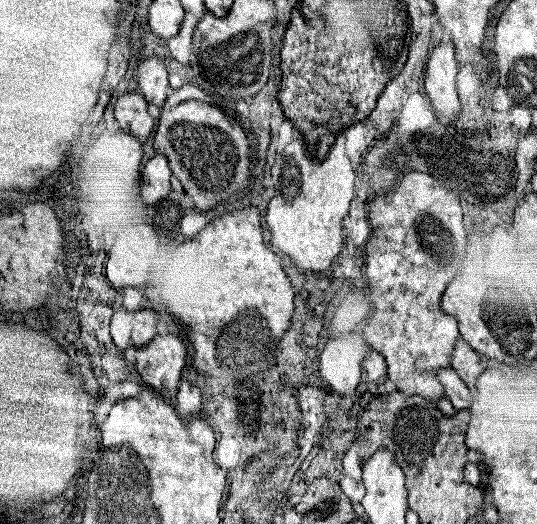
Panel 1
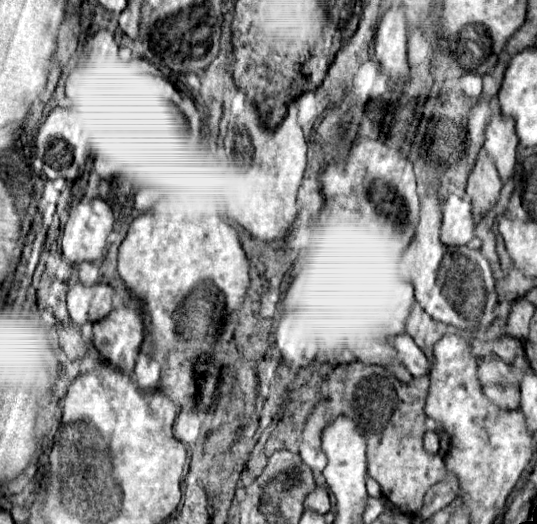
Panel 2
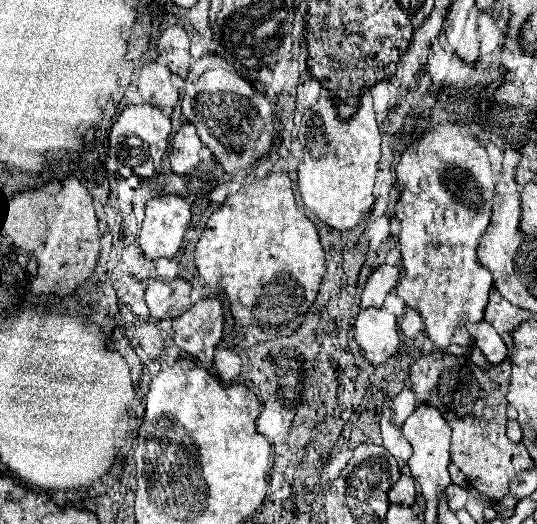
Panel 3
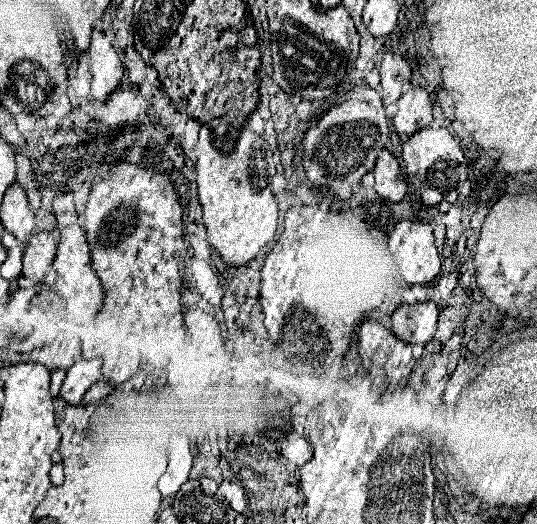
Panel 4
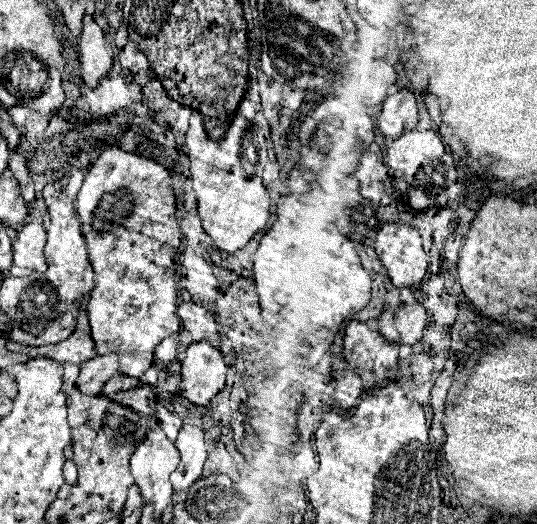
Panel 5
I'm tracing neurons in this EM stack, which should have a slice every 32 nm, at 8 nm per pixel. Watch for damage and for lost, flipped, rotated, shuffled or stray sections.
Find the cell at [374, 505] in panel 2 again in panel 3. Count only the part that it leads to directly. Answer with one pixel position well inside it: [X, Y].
[456, 496]

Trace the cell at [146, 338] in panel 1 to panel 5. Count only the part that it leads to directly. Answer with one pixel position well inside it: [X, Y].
[403, 323]

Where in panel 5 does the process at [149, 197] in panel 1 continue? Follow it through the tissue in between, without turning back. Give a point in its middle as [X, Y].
[372, 172]

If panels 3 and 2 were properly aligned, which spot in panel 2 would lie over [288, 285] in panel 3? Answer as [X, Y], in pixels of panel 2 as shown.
[209, 290]

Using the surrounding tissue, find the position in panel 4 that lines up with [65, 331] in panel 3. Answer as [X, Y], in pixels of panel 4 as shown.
[519, 353]

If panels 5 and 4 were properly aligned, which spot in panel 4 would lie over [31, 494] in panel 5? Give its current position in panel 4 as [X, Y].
[17, 499]

